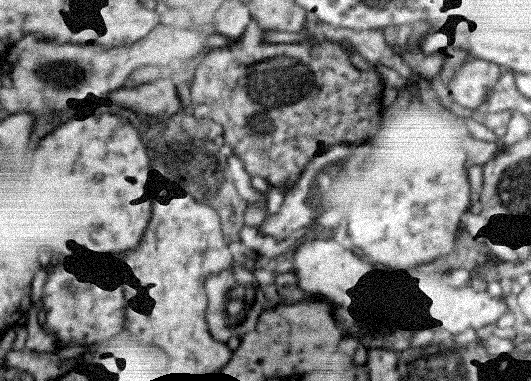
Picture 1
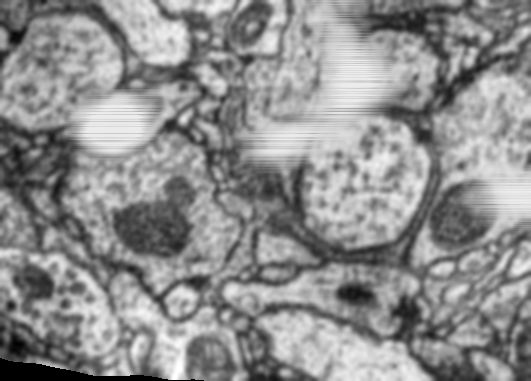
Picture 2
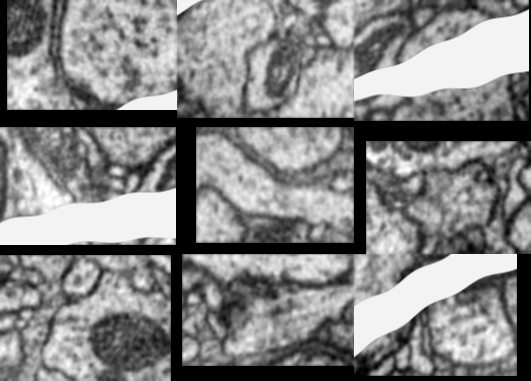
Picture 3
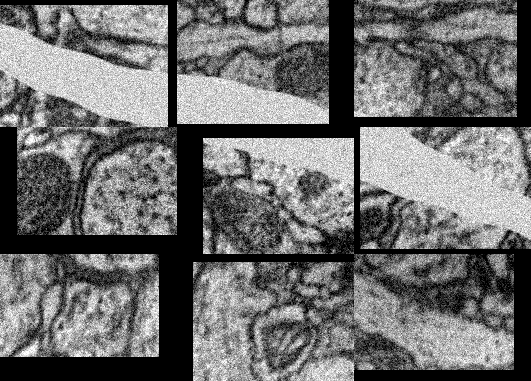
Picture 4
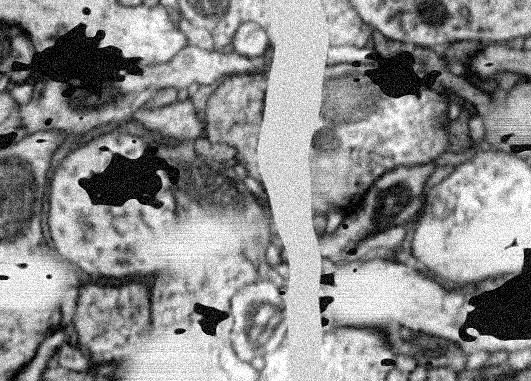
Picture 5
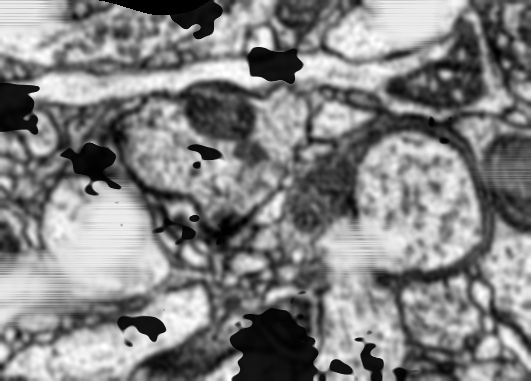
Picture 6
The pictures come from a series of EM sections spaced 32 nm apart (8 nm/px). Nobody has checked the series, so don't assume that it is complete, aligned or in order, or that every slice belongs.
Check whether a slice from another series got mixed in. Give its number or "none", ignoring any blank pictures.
none

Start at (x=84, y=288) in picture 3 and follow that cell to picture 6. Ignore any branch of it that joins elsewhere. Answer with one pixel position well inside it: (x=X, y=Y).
(x=260, y=42)

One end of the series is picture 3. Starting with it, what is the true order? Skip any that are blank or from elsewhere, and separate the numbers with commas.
3, 2, 1, 5, 4, 6

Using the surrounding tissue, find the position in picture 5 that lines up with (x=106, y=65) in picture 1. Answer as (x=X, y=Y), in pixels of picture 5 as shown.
(x=132, y=84)

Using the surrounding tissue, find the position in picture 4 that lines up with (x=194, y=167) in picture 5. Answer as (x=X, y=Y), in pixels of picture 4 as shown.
(x=233, y=201)

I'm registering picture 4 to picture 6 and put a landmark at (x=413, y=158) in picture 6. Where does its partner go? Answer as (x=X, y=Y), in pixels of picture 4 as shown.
(x=143, y=170)

